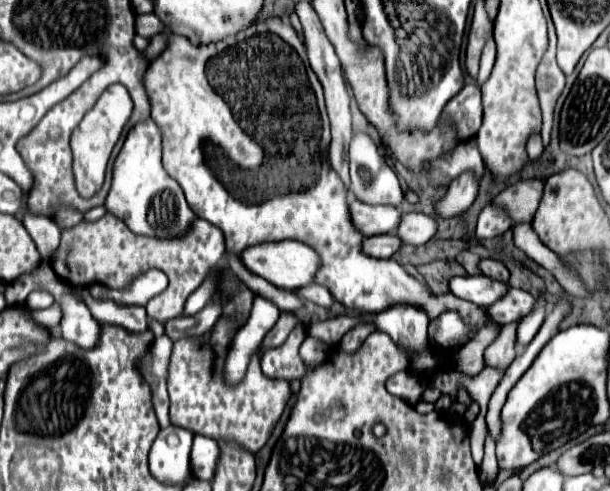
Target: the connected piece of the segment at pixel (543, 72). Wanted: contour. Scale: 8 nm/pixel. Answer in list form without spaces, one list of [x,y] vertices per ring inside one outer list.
[[[549,20],[549,50],[543,56],[539,68],[537,68],[537,94],[543,110],[543,126],[553,126],[553,110],[555,102],[561,96],[565,88],[565,74],[557,66],[555,60],[555,32],[553,24]]]

